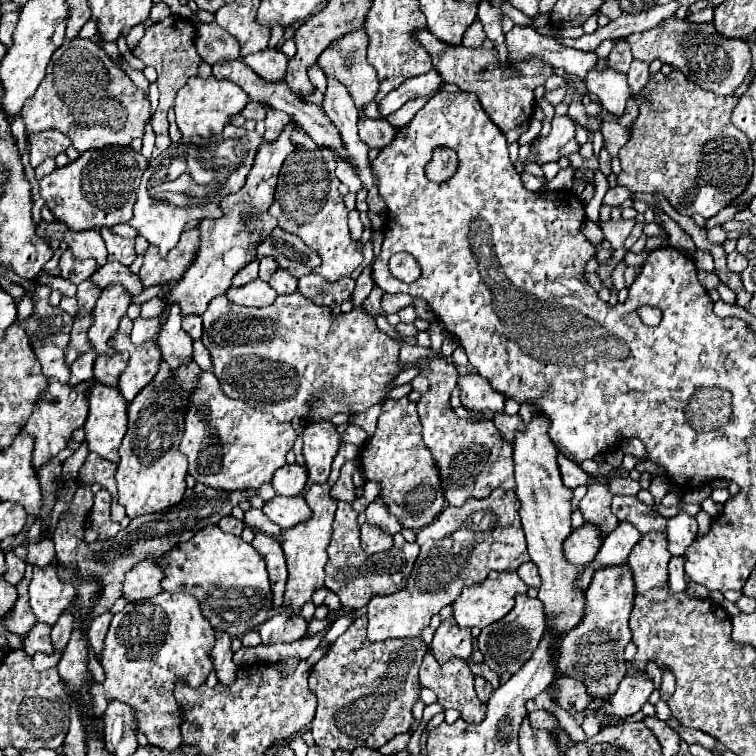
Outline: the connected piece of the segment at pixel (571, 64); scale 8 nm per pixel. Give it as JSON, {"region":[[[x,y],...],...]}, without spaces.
{"region":[[[514,26],[506,34],[506,44],[510,50],[510,60],[520,62],[528,60],[532,56],[540,56],[546,64],[554,68],[562,68],[568,74],[574,74],[578,78],[586,78],[586,72],[596,66],[596,54],[594,52],[580,52],[562,46],[556,38],[548,38],[538,34],[530,26]]]}

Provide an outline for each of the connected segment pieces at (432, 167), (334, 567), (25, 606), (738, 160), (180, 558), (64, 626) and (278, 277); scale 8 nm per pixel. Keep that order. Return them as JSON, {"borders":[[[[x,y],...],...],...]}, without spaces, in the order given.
{"borders":[[[[436,148],[430,163],[425,168],[429,180],[442,183],[450,179],[456,172],[458,158],[456,153],[449,148]]],[[[338,502],[336,518],[332,524],[332,540],[328,546],[328,562],[326,562],[326,588],[338,594],[340,602],[348,610],[358,610],[370,602],[372,596],[376,594],[394,594],[400,592],[406,586],[406,580],[412,572],[412,566],[418,558],[420,546],[414,544],[404,544],[402,548],[392,548],[382,554],[366,556],[364,550],[360,548],[360,536],[358,532],[358,514],[354,508],[346,502]]],[[[26,564],[24,578],[16,585],[18,602],[10,614],[10,622],[3,622],[4,627],[12,634],[26,636],[26,632],[34,626],[36,616],[30,612],[28,586],[32,578],[33,566]]],[[[674,70],[668,78],[664,74],[652,76],[648,86],[634,98],[640,104],[640,116],[632,126],[632,138],[618,154],[622,162],[622,174],[618,176],[620,186],[630,188],[632,192],[660,192],[680,214],[700,214],[706,220],[716,216],[724,206],[740,196],[740,192],[744,192],[752,176],[754,162],[748,136],[730,120],[732,110],[738,104],[736,96],[718,96],[702,90],[682,76],[682,72]]],[[[206,526],[188,542],[166,552],[164,570],[166,578],[162,580],[162,588],[172,594],[186,592],[196,596],[210,624],[230,636],[240,638],[246,632],[256,630],[268,620],[268,612],[272,614],[272,588],[264,558],[252,544],[222,532],[218,526]]],[[[64,612],[64,614],[58,618],[58,624],[52,628],[52,644],[54,644],[54,650],[64,650],[64,648],[66,648],[66,644],[68,644],[68,640],[70,640],[72,626],[74,626],[72,614]]],[[[278,268],[278,270],[274,272],[274,276],[270,278],[270,286],[272,286],[278,294],[290,294],[290,292],[296,292],[298,280],[296,280],[290,272]]]]}

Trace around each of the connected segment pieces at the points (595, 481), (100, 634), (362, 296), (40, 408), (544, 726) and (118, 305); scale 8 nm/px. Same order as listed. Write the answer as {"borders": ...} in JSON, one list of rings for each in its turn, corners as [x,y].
{"borders":[[[[588,478],[588,492],[580,500],[580,510],[586,522],[596,524],[602,530],[602,536],[610,534],[616,528],[616,516],[610,512],[610,488],[606,478]]],[[[104,612],[100,616],[96,616],[88,628],[88,638],[90,638],[90,644],[92,644],[92,650],[96,652],[96,658],[100,660],[102,656],[102,644],[104,644],[104,638],[106,638],[106,632],[108,632],[108,626],[110,626],[110,620],[112,620],[112,614]]],[[[366,268],[362,274],[360,274],[360,278],[356,280],[356,290],[352,292],[352,304],[354,304],[354,308],[356,306],[362,306],[362,302],[368,298],[368,294],[372,292],[372,280],[370,280],[370,268]]],[[[48,380],[46,392],[38,398],[38,404],[30,416],[30,420],[24,426],[26,434],[32,434],[36,438],[34,444],[34,466],[40,468],[46,460],[56,456],[62,448],[66,448],[66,440],[70,438],[74,428],[82,428],[86,422],[86,392],[90,390],[90,384],[96,384],[96,380],[82,382],[78,386],[68,386],[68,384],[58,384],[58,380]]],[[[534,710],[528,714],[530,726],[538,728],[538,730],[552,730],[558,726],[558,720],[554,714],[550,714],[548,710]]],[[[110,284],[102,290],[96,306],[94,306],[94,324],[90,326],[90,342],[96,352],[102,354],[108,350],[110,336],[118,330],[120,320],[126,316],[128,306],[132,304],[132,294],[128,294],[120,284]]]]}

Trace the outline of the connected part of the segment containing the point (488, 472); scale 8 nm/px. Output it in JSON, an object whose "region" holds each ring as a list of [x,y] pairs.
{"region":[[[432,358],[430,368],[422,370],[422,374],[430,380],[430,390],[424,392],[418,402],[422,436],[440,468],[446,502],[450,506],[462,506],[468,498],[482,500],[496,488],[514,490],[512,448],[500,438],[494,422],[460,420],[450,406],[448,396],[458,380],[456,368],[440,358]]]}

